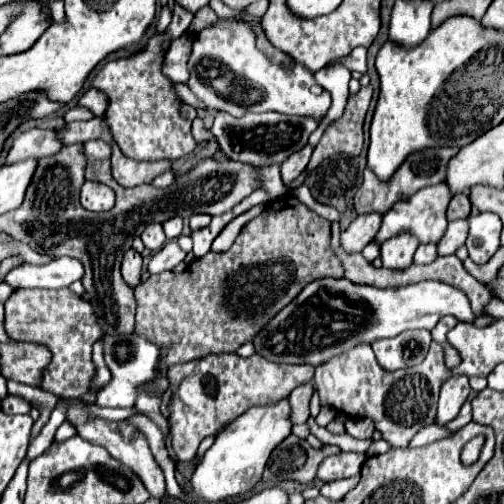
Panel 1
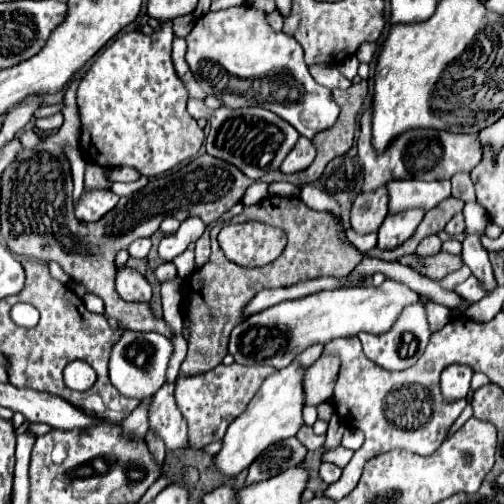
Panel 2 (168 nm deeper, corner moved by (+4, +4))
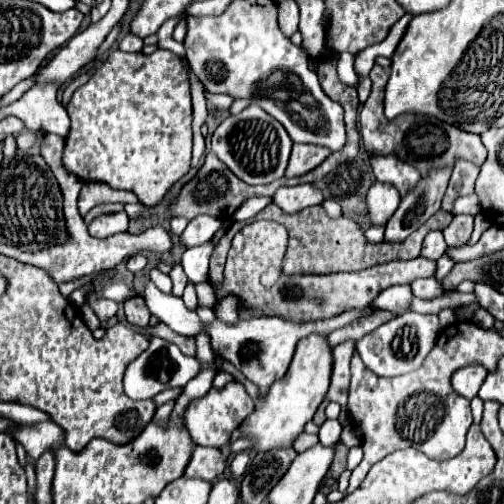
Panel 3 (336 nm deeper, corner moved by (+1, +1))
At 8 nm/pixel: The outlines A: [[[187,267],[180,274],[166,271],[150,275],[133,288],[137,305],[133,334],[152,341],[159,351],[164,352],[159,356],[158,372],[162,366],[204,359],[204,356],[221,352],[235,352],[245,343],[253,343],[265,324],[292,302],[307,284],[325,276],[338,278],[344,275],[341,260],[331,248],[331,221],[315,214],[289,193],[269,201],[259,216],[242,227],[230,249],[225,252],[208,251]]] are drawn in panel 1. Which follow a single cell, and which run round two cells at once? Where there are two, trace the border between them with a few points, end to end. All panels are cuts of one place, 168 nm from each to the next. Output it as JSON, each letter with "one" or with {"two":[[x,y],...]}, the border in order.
{"A":"one"}

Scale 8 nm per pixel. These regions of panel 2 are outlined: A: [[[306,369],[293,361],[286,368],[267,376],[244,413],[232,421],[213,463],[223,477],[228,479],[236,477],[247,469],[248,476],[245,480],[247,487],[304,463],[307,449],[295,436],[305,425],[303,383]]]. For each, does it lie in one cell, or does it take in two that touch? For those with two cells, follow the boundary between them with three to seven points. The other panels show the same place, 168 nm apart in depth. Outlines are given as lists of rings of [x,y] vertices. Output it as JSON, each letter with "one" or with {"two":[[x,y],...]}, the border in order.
{"A":{"two":[[294,437],[288,437],[268,445],[249,464],[247,469]]}}

